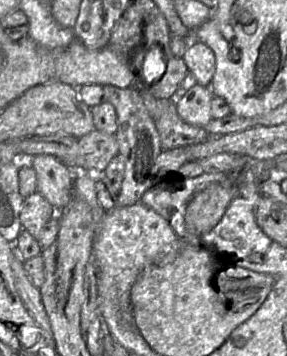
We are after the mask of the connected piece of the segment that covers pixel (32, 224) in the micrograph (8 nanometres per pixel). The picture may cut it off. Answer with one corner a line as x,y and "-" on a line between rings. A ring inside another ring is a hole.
39,192
24,198
20,221
23,229
34,238
38,238
43,226
52,218
56,218
57,210

